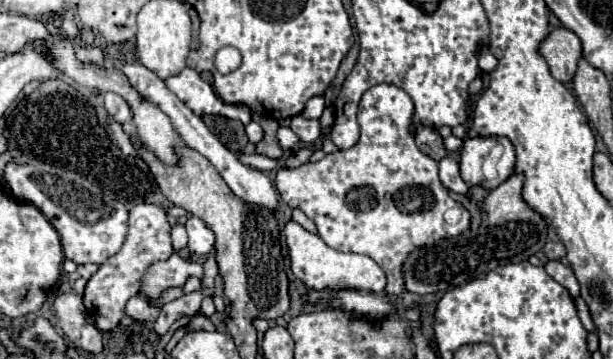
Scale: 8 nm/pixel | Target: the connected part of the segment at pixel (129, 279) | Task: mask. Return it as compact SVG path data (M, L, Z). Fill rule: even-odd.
M133 205L129 209L129 233L127 241L123 243L121 251L109 257L99 271L87 281L85 287L85 309L93 317L97 329L101 331L111 331L117 327L117 323L123 317L123 307L129 297L139 295L139 279L143 277L145 269L153 261L169 259L173 253L171 247L171 225L167 221L167 215L163 207L159 205Z

